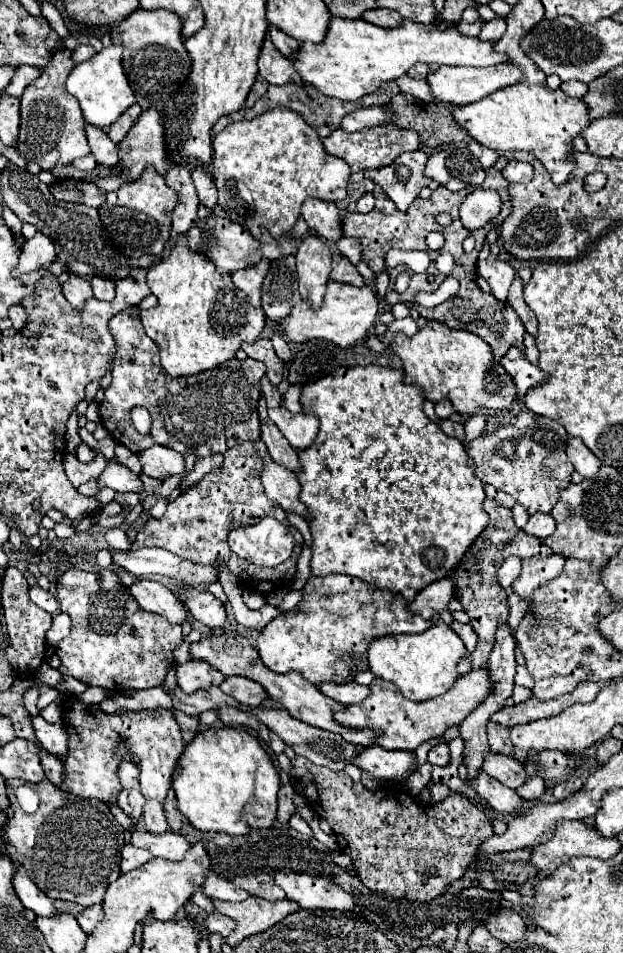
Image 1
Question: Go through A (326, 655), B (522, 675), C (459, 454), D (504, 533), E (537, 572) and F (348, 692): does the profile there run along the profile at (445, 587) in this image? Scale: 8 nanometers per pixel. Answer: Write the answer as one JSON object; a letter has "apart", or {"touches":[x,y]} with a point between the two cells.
{"A":{"touches":[418,613]},"B":"apart","C":{"touches":[426,586]},"D":{"touches":[453,585]},"E":"apart","F":"apart"}

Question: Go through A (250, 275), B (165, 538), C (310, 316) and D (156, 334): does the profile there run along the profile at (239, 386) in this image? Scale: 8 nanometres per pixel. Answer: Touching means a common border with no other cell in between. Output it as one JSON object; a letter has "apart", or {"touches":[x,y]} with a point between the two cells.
{"A":"apart","B":{"touches":[238,443]},"C":"apart","D":{"touches":[159,355]}}

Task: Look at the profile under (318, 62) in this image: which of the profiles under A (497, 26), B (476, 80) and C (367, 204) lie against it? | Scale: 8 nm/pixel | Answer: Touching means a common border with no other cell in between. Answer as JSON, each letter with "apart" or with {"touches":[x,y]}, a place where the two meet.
{"A":{"touches":[485,41]},"B":{"touches":[473,66]},"C":"apart"}

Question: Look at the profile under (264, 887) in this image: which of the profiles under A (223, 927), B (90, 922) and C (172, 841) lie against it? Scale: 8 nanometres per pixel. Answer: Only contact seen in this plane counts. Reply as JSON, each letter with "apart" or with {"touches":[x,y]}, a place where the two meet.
{"A":"apart","B":"apart","C":"apart"}

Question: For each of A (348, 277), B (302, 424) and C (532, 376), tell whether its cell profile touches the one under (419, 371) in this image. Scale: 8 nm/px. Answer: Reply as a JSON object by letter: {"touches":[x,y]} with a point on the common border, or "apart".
{"A":"apart","B":"apart","C":{"touches":[510,377]}}

